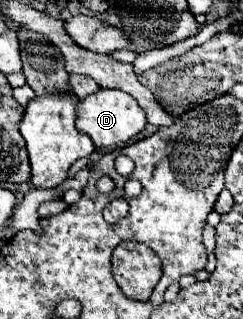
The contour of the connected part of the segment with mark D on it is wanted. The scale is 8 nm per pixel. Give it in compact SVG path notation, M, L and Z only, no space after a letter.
M100 89L86 99L80 101L78 105L78 117L76 117L76 127L78 131L90 135L96 147L120 147L126 145L136 133L140 133L146 125L146 115L140 109L140 105L122 91L114 89Z

